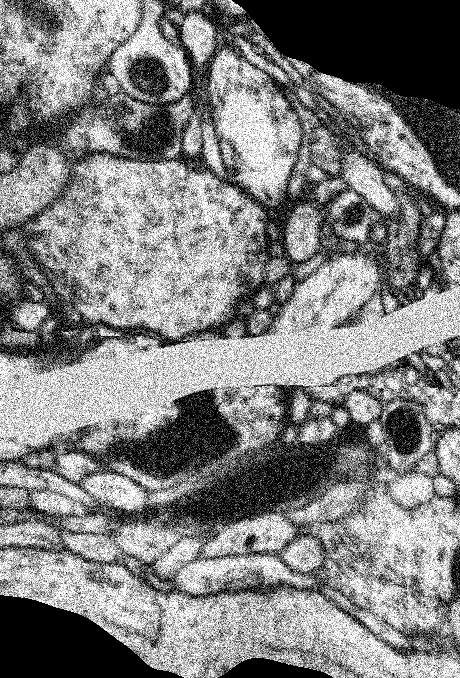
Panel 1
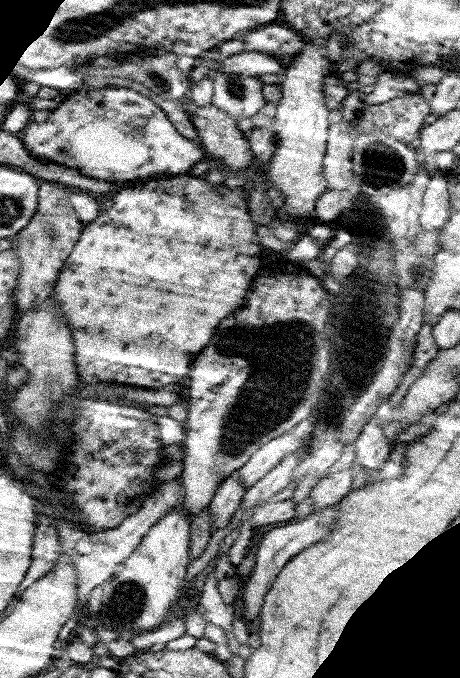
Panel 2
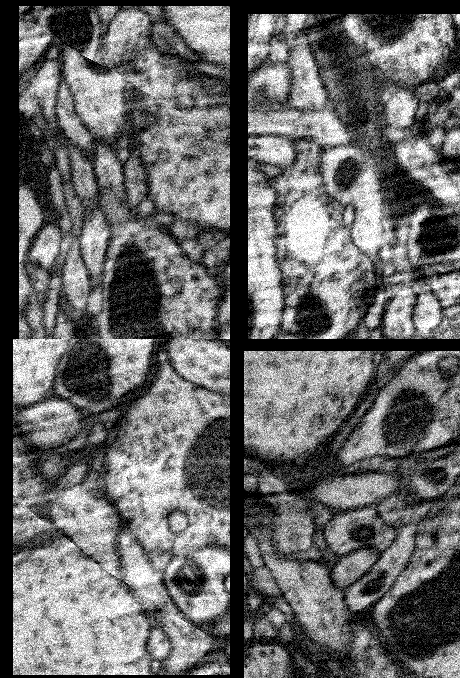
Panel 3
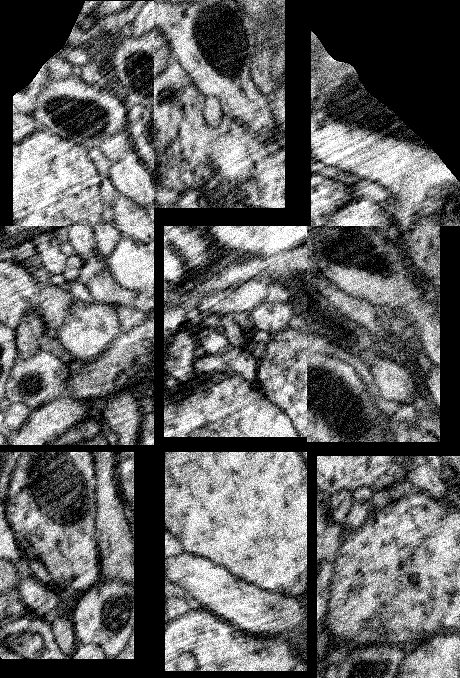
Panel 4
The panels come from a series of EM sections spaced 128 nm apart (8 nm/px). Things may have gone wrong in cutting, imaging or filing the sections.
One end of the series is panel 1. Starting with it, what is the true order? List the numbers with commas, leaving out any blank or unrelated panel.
1, 2, 3, 4

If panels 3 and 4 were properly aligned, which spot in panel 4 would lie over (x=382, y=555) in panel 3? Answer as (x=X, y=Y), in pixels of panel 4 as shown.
(x=10, y=377)

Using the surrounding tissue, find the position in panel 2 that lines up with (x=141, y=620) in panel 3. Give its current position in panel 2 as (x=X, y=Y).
(x=89, y=243)

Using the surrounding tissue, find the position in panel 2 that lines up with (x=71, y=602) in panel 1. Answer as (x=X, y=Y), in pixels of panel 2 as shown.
(x=356, y=552)

